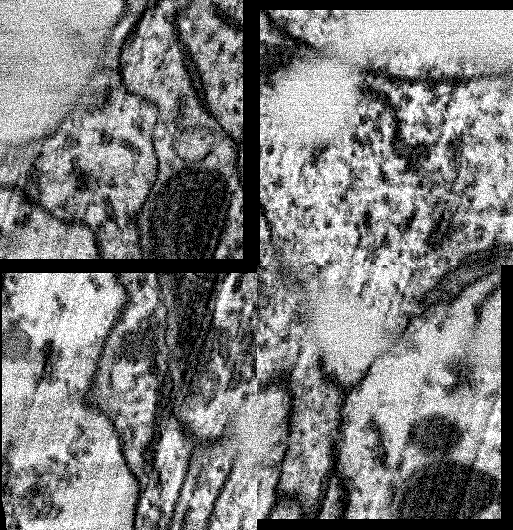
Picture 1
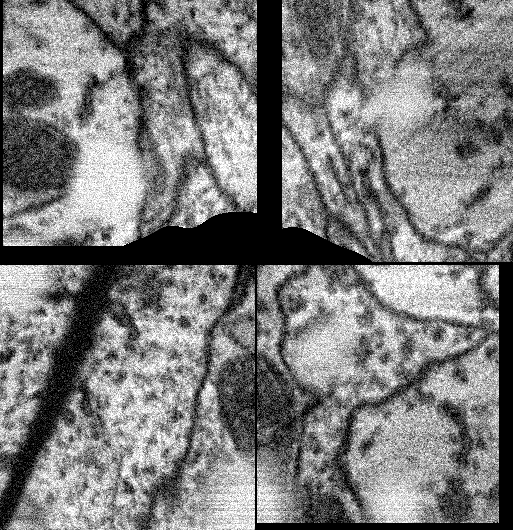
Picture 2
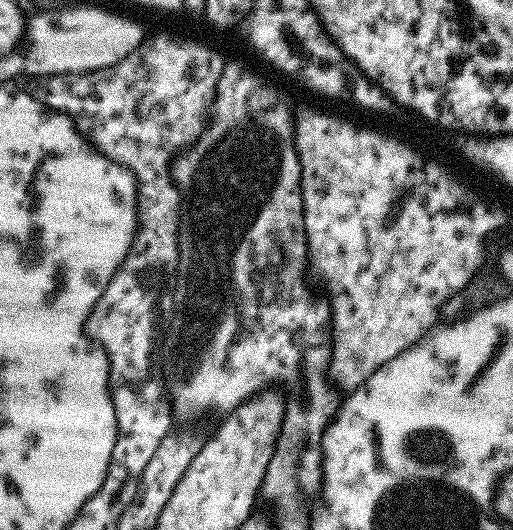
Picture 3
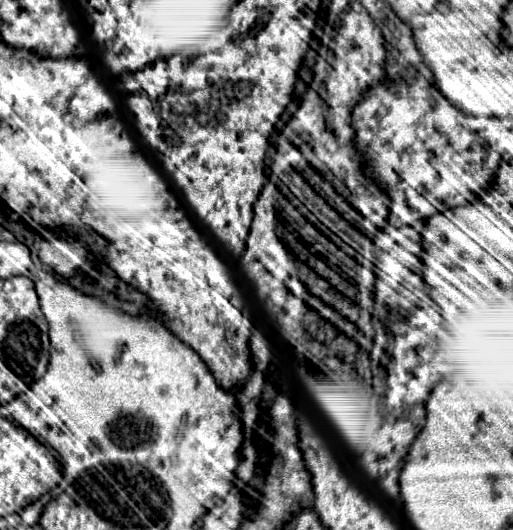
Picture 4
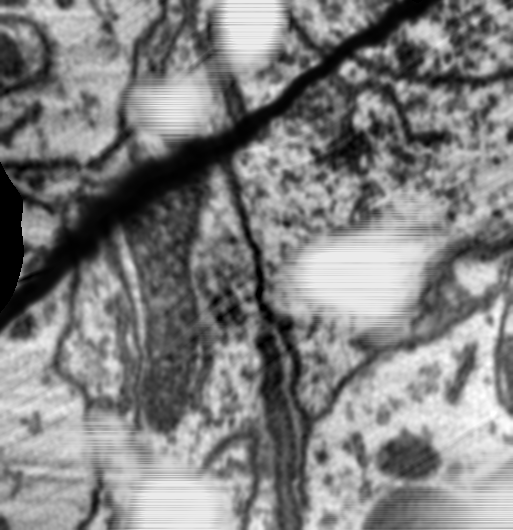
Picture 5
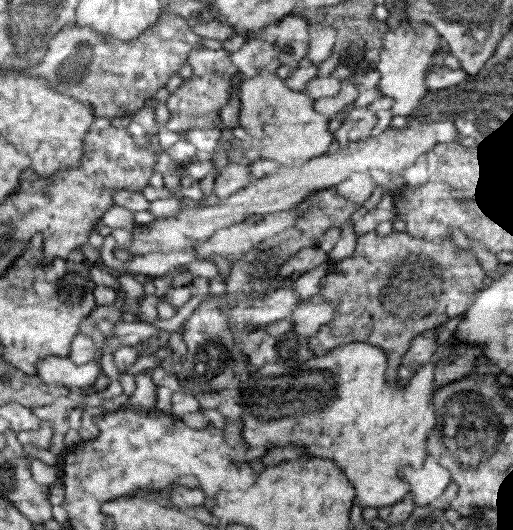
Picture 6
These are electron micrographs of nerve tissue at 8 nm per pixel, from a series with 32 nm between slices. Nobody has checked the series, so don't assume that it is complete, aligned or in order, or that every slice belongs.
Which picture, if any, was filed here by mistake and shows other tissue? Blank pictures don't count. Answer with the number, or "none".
6

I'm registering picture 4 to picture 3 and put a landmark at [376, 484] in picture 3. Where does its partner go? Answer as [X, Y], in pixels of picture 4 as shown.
[171, 477]

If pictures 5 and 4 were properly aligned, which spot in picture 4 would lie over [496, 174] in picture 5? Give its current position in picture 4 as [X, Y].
[42, 155]

